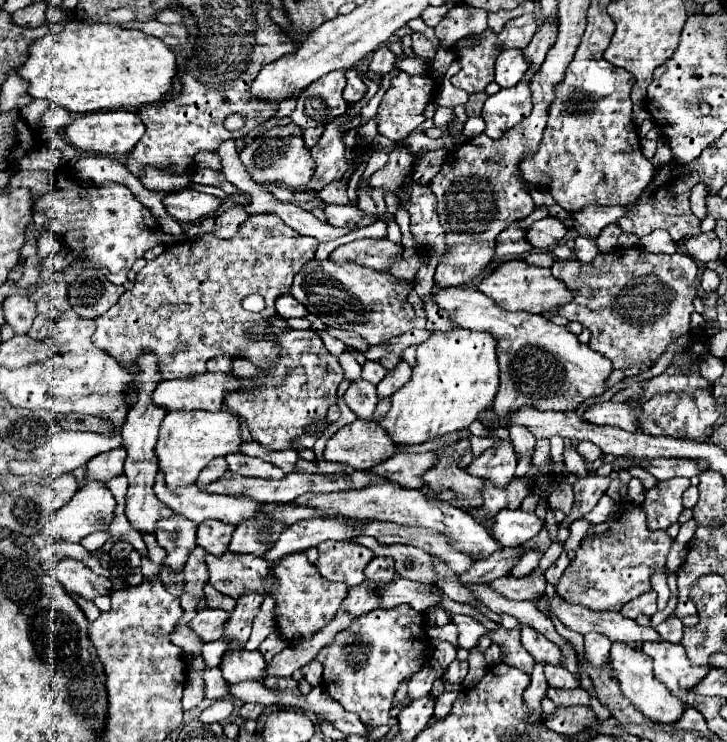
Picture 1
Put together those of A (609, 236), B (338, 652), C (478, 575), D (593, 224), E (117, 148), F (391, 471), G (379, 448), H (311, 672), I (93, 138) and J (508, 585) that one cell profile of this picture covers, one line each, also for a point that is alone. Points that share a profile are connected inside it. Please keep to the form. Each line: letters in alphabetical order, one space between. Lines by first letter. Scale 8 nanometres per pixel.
A
B
C
D
E I
F
G
H
J

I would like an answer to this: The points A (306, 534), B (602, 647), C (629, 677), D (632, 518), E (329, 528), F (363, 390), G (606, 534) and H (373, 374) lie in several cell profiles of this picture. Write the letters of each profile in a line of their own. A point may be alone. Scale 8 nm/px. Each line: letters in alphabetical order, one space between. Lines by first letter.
A E
B
C
D G
F
H

